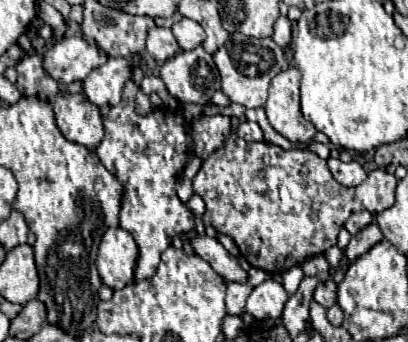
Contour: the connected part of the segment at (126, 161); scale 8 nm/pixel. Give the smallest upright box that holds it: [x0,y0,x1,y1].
[95,79,195,279]

